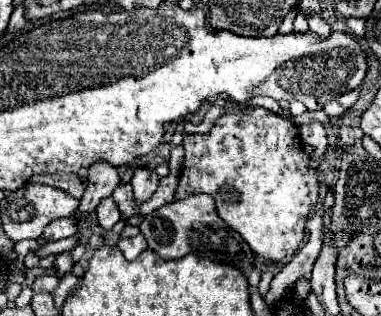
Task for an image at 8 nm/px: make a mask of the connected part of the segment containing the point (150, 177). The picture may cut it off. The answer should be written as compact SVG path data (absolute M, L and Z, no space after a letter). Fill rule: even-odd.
M138 168L132 176L132 188L134 188L136 204L146 202L158 188L158 174L148 168Z

